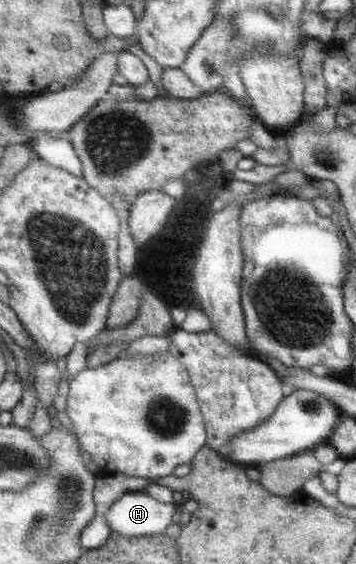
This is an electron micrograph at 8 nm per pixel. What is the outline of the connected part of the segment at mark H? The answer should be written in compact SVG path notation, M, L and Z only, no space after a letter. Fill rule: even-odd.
M137 491L123 495L105 515L114 533L149 536L164 534L175 524L174 517L180 511L180 503L163 502L147 491Z

